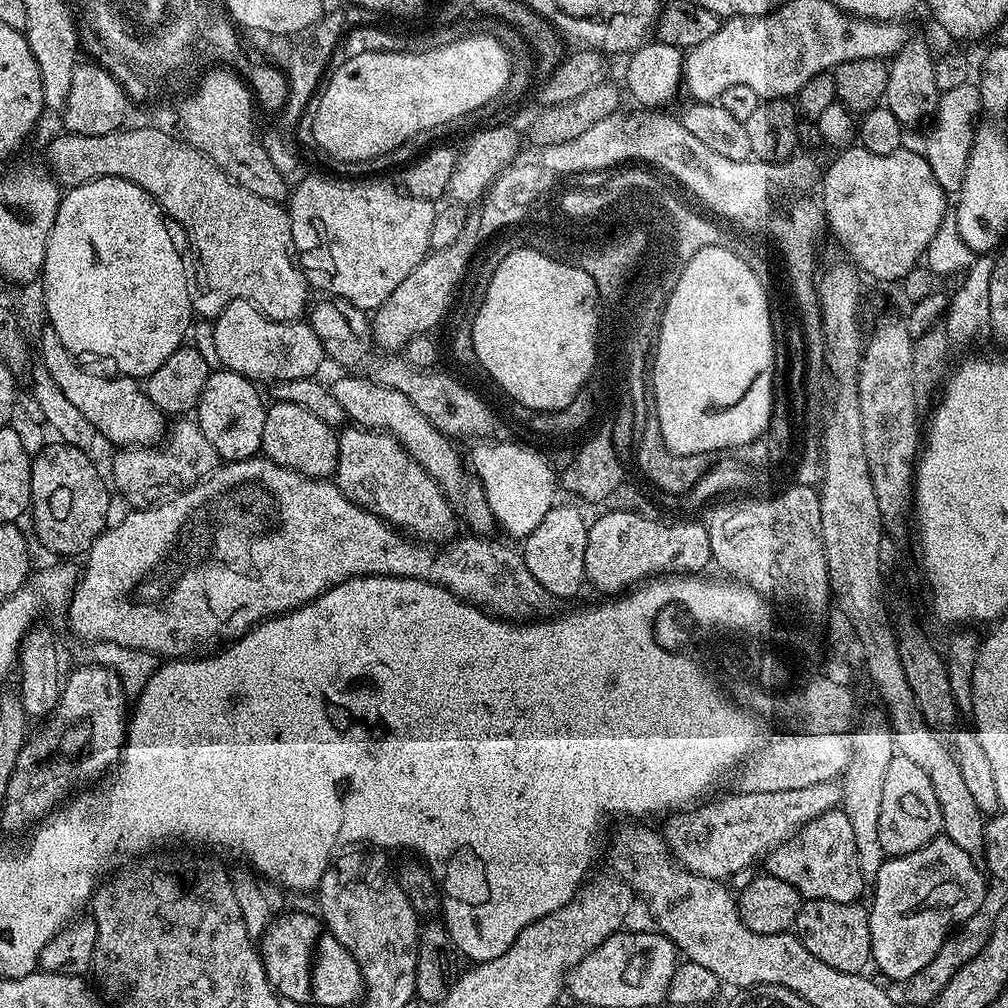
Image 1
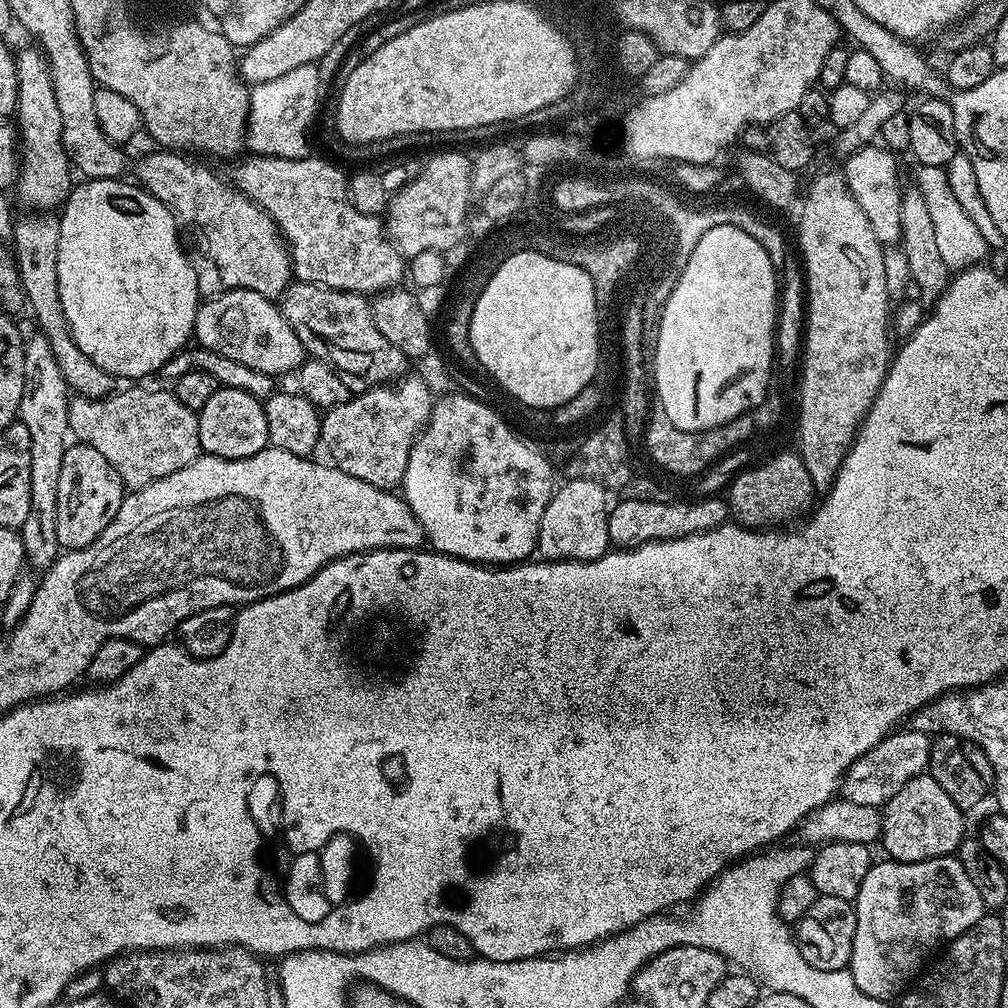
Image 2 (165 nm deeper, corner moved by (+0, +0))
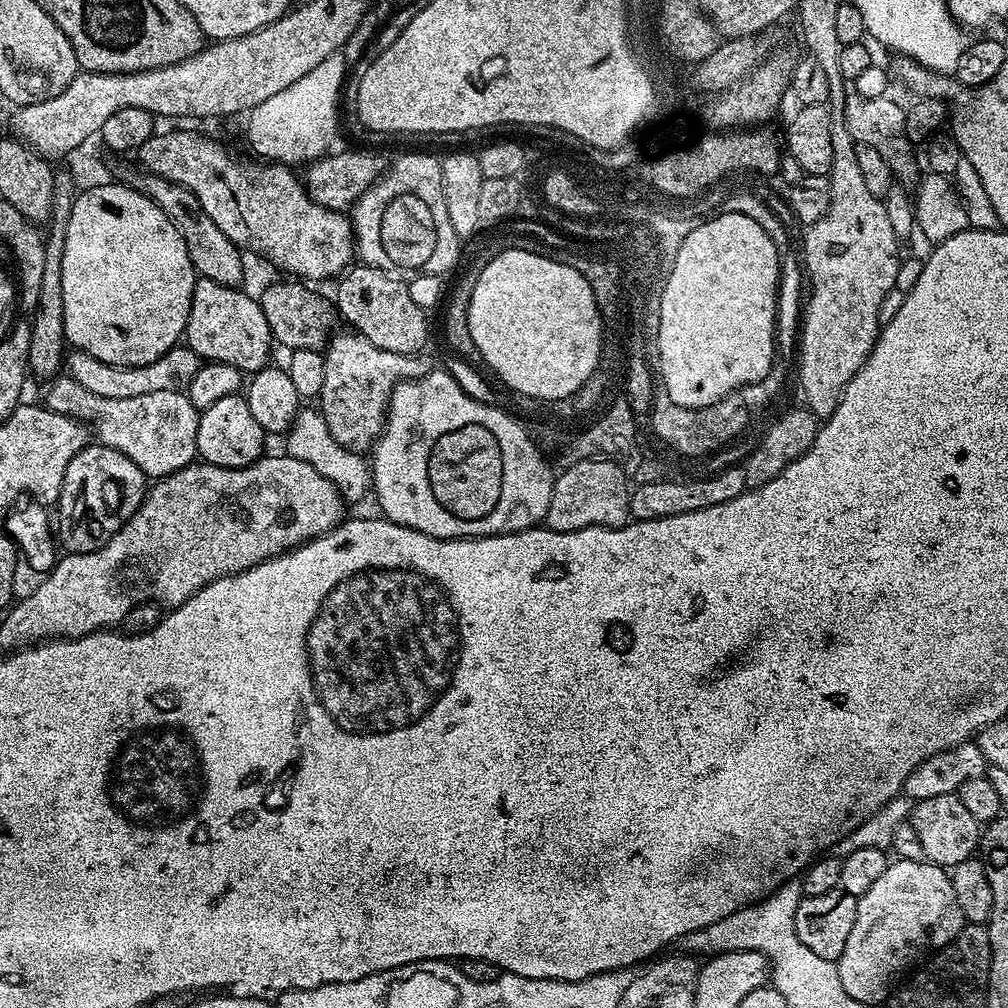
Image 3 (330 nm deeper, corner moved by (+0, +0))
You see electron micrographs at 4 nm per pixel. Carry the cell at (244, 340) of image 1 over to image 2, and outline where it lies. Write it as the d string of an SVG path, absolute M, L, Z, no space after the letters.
M230 290L221 296L213 296L201 303L196 311L196 330L194 340L199 347L209 348L226 358L234 358L234 362L242 362L242 366L250 366L250 370L262 370L262 374L270 374L280 378L283 372L295 373L304 363L306 353L298 334L284 317L283 311L273 301L267 300L262 294L254 294L254 290Z

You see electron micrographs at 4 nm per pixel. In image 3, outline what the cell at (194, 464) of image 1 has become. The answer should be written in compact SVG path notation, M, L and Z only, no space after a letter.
M57 374L45 384L48 385L44 388L43 407L54 410L58 414L66 414L81 422L87 422L94 429L95 439L99 443L126 454L126 458L130 458L130 462L134 462L134 466L138 466L138 470L142 470L145 477L172 476L197 459L196 443L200 412L188 401L184 392L157 390L154 394L141 394L139 398L102 398L98 394L90 394L90 390L74 382L74 378L67 374Z

